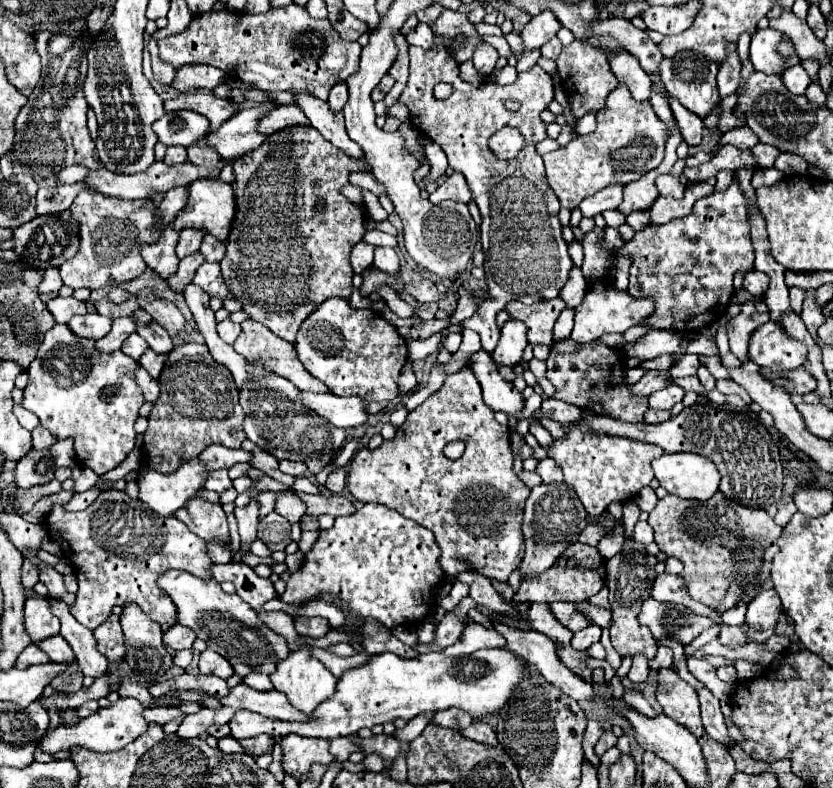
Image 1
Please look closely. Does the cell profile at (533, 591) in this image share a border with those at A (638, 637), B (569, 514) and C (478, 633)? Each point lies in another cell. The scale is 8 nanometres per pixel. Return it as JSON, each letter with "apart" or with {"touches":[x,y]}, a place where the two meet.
{"A":{"touches":[606,573]},"B":{"touches":[552,563]},"C":"apart"}

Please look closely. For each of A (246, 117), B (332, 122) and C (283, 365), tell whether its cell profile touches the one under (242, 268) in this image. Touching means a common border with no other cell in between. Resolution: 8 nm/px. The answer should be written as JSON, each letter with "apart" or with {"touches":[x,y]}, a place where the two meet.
{"A":{"touches":[251,150]},"B":{"touches":[334,144]},"C":{"touches":[271,331]}}

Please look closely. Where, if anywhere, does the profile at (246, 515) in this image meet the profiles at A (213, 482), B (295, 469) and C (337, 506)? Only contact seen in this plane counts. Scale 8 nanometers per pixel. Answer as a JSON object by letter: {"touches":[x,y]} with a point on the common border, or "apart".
{"A":"apart","B":"apart","C":"apart"}

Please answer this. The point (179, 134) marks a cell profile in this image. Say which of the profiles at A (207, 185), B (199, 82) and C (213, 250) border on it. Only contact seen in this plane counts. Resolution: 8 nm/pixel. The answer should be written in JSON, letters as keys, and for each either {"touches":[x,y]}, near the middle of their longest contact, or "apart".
{"A":"apart","B":"apart","C":"apart"}

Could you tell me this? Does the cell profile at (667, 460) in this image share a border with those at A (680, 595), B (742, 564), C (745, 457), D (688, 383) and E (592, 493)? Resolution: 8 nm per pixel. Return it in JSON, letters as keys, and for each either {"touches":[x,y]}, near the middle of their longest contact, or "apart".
{"A":"apart","B":{"touches":[693,498]},"C":{"touches":[705,457]},"D":"apart","E":{"touches":[652,461]}}

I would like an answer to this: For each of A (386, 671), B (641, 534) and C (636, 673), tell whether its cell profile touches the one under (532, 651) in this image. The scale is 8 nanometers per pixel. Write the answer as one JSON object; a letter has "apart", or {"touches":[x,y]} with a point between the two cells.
{"A":{"touches":[516,655]},"B":"apart","C":"apart"}

